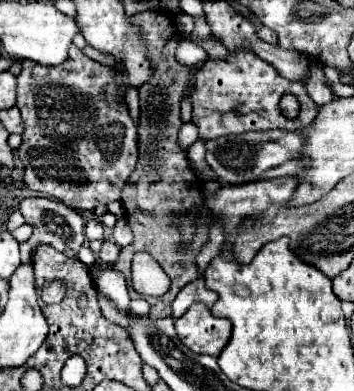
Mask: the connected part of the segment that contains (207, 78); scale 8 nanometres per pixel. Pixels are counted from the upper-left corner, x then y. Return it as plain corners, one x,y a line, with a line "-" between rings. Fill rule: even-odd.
248,49
230,51
222,59
208,57
194,73
188,95
192,101
192,123
198,127
200,139
214,139
226,133
244,133
244,131
304,131
316,117
318,107
308,97
308,91
302,83
286,81
278,71
260,59
-
290,91
300,101
300,119
286,119
280,113
280,97

